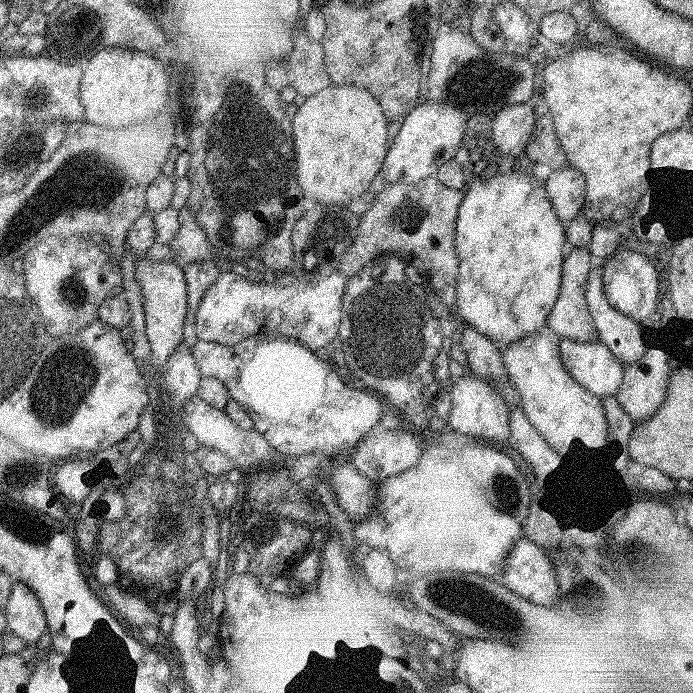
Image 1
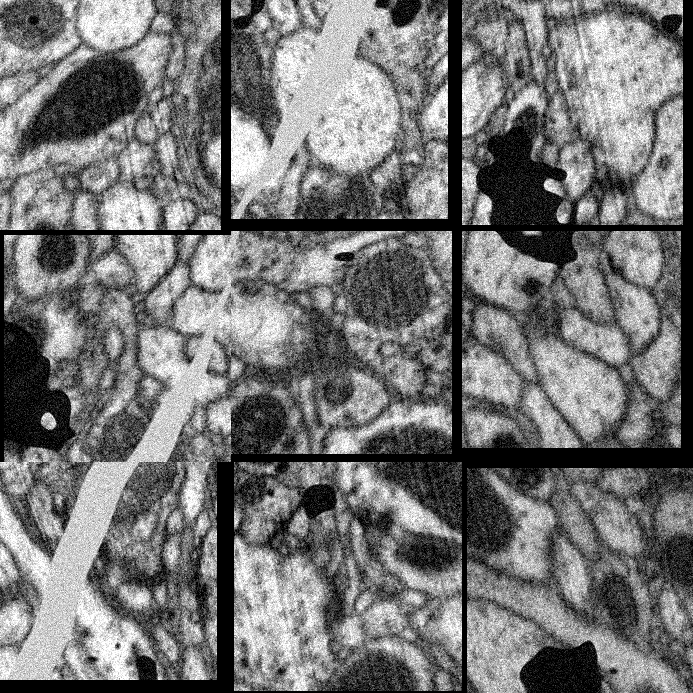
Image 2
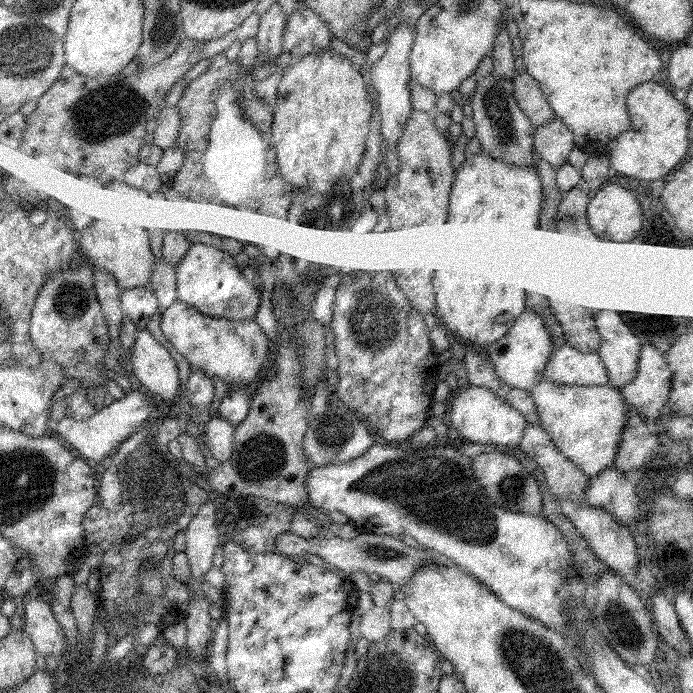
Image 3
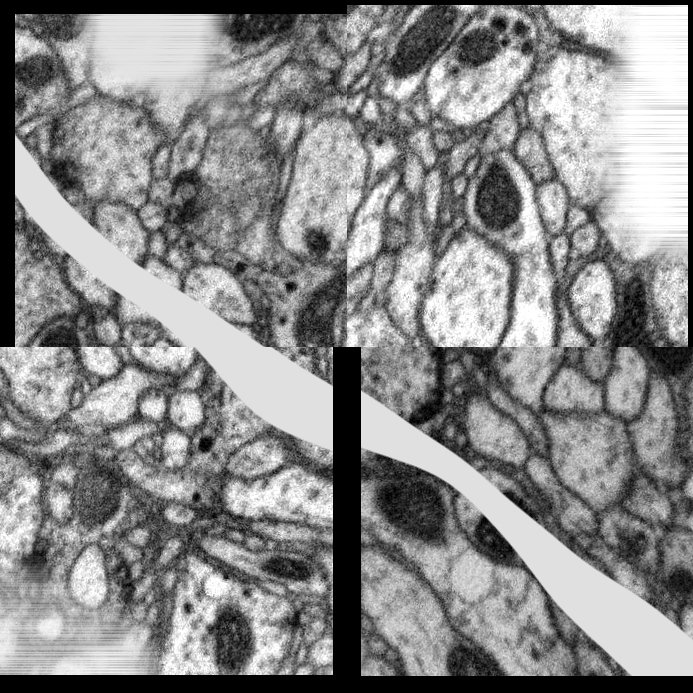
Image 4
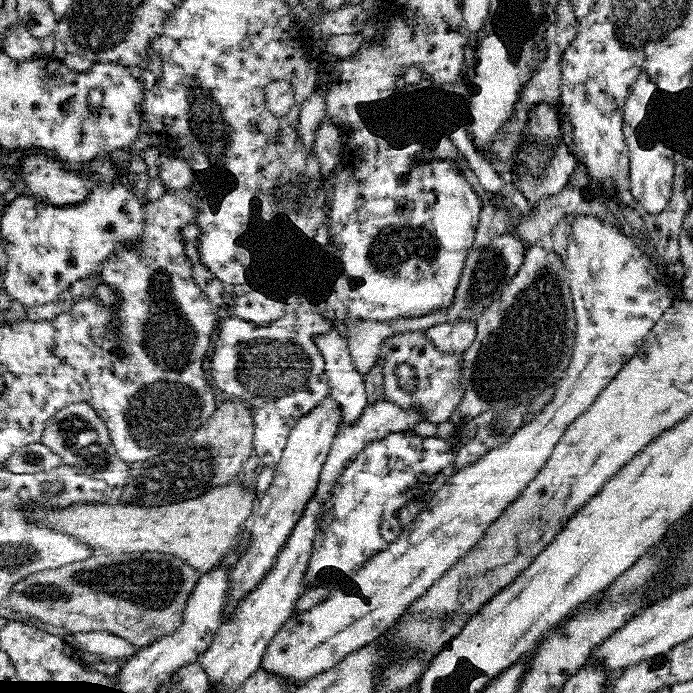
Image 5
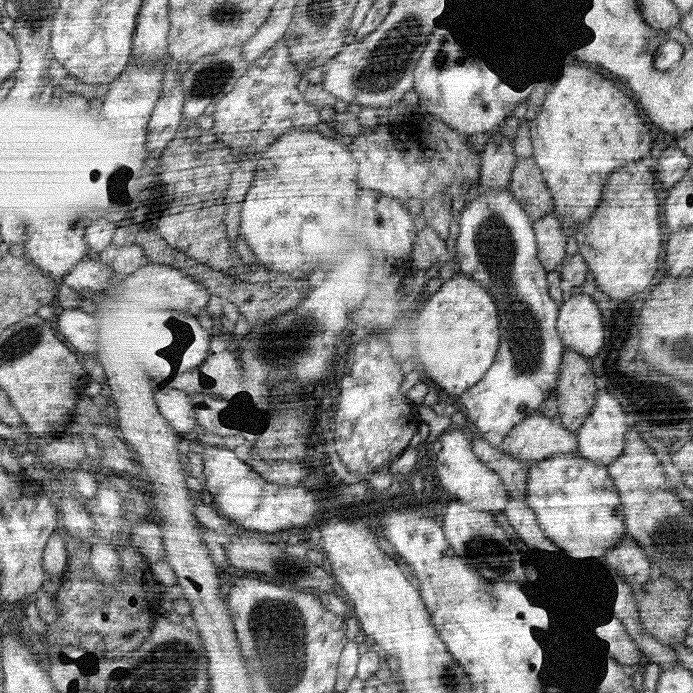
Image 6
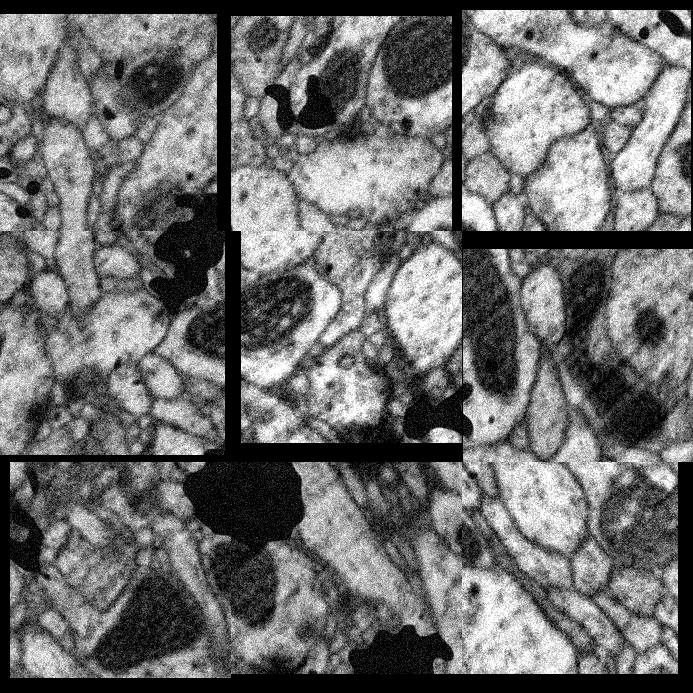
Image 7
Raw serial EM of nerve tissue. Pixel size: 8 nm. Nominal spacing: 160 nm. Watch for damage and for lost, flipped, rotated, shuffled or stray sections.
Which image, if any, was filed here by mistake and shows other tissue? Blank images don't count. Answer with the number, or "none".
5

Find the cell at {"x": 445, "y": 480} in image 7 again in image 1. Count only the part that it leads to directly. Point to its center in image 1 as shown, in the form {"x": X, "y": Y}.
{"x": 477, "y": 410}

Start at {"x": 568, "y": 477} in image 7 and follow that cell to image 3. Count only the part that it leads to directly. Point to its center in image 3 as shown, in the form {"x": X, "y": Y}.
{"x": 585, "y": 419}

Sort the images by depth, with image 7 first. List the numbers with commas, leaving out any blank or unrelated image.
7, 6, 4, 3, 2, 1

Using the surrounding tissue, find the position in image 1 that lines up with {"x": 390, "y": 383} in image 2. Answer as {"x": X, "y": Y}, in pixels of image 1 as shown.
{"x": 402, "y": 432}

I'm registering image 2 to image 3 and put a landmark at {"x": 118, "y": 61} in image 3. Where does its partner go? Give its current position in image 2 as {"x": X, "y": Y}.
{"x": 128, "y": 31}

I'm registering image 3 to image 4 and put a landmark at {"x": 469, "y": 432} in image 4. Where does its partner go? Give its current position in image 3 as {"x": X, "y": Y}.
{"x": 474, "y": 433}

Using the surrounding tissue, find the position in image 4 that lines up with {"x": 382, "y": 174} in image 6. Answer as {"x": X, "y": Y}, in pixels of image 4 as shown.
{"x": 395, "y": 164}

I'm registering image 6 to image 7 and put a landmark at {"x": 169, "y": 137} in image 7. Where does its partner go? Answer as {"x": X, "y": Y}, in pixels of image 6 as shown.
{"x": 236, "y": 116}

